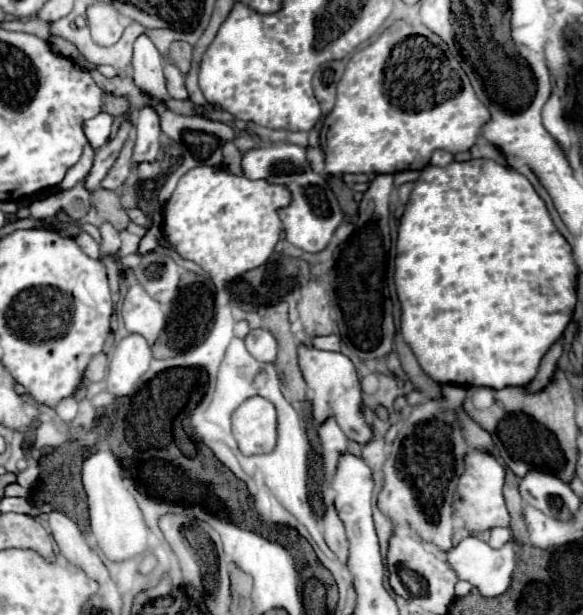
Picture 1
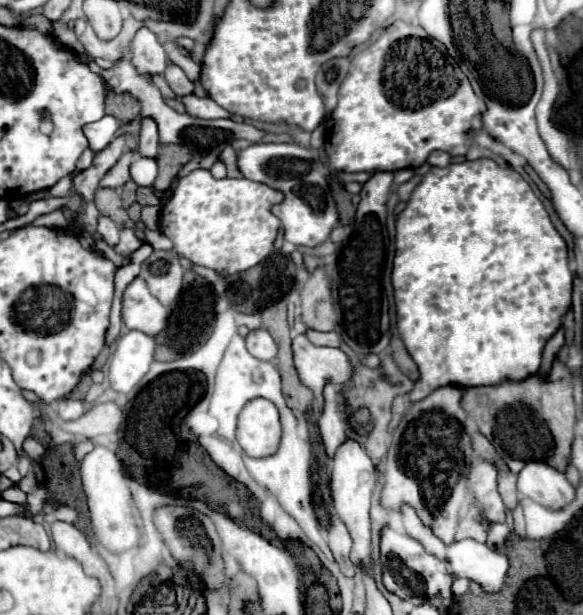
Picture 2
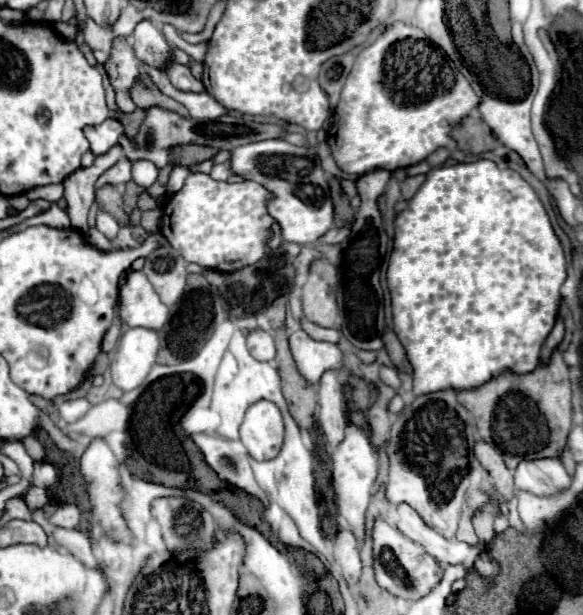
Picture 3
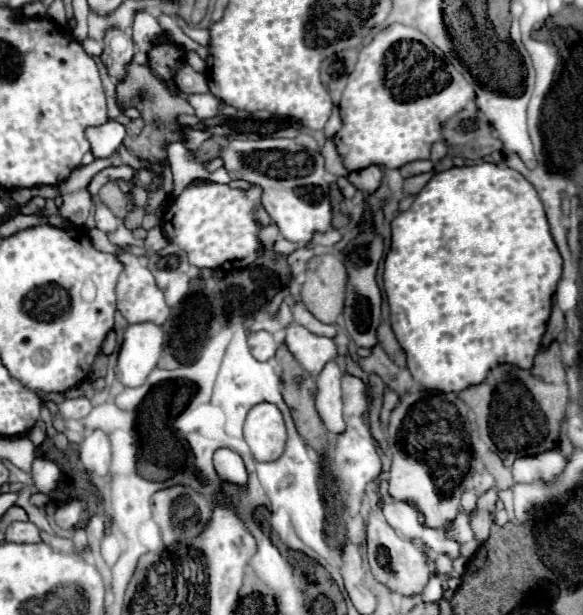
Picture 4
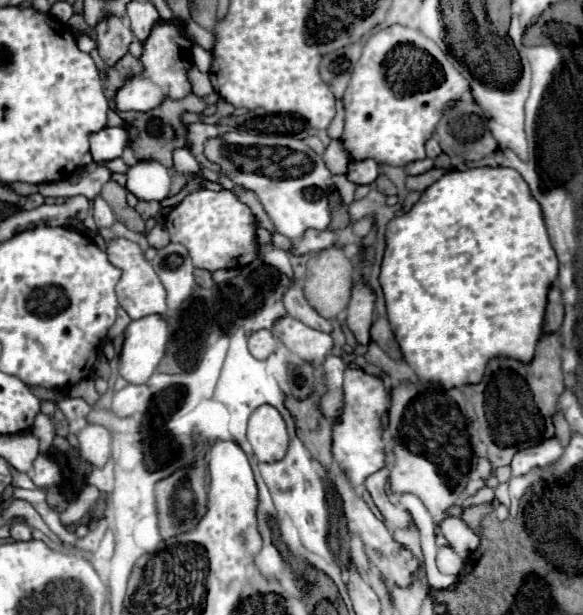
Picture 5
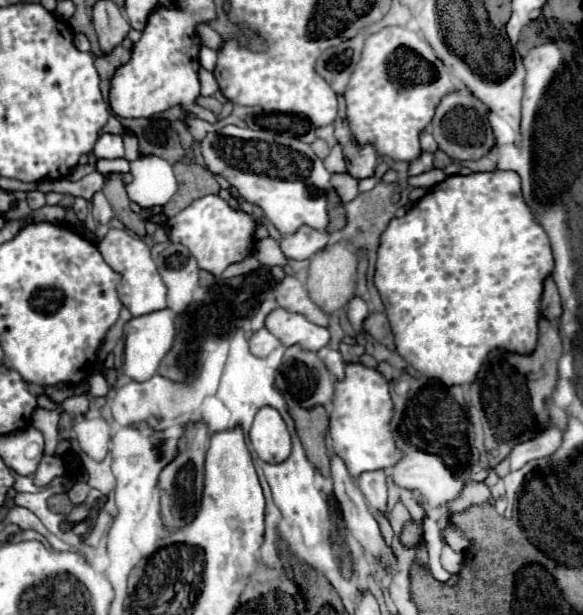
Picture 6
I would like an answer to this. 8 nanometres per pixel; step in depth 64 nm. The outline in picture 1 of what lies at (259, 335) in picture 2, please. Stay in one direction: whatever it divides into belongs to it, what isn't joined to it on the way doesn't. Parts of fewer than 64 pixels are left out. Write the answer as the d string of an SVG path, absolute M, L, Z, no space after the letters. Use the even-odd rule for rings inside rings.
M260 328L260 330L250 330L250 334L244 338L248 352L260 360L260 362L274 362L276 360L276 340L274 336Z

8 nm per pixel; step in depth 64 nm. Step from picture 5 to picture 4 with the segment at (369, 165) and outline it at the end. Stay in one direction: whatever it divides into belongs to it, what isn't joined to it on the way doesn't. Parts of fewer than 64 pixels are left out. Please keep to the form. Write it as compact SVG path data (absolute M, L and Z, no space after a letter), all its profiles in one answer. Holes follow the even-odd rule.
M372 164L372 166L368 166L368 168L350 172L350 174L348 174L348 180L350 180L358 190L374 192L374 190L380 186L380 182L382 182L382 170Z

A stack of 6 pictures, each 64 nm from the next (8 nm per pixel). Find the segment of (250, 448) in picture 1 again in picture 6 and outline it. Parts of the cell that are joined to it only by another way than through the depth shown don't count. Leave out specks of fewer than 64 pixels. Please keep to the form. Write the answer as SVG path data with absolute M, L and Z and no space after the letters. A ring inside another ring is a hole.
M260 408L248 436L258 458L264 462L278 464L290 456L290 432L274 408Z

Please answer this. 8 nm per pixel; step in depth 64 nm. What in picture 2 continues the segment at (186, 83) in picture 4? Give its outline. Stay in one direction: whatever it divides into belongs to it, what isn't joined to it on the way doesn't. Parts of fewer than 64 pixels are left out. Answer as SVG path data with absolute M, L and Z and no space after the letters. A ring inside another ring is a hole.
M166 76L166 80L168 80L170 88L180 96L194 92L194 82L188 76Z

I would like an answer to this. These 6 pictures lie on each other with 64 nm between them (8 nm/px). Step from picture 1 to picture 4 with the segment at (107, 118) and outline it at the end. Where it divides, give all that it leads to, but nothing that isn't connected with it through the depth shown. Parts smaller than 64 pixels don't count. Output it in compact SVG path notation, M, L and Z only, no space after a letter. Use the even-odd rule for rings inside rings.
M106 122L96 128L88 128L86 138L92 146L94 158L108 158L112 156L124 142L126 130L120 122Z

